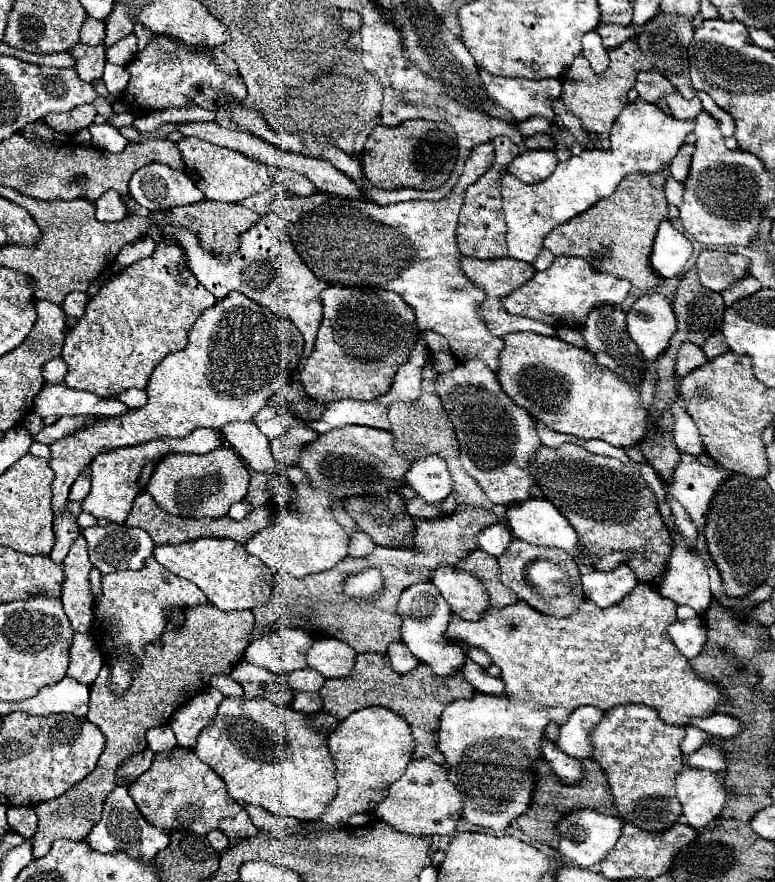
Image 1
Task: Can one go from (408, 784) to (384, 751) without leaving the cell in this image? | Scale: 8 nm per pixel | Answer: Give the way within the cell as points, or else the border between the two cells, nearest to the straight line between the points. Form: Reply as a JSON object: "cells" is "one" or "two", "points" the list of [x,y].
{"cells":"two","points":[[374,812],[377,805],[387,797],[389,787],[403,776],[407,765],[412,760]]}

